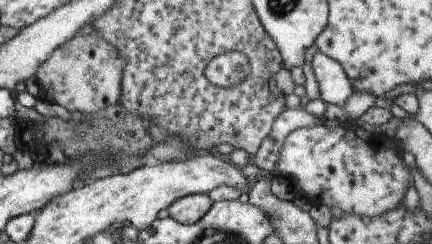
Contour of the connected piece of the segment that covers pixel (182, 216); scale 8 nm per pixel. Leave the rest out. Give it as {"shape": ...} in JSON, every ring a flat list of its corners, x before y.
{"shape":[[195,193,179,198,168,206,168,216,184,225,199,222,212,206,208,193]]}

